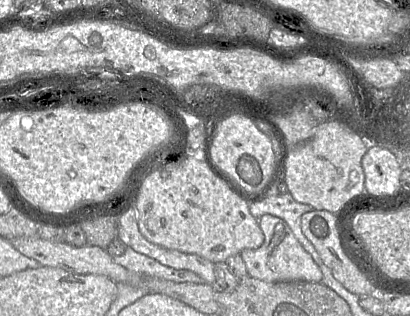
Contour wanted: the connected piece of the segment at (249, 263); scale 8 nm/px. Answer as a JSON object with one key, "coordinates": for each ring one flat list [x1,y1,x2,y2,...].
{"coordinates":[[264,214,258,224,264,234,264,242,257,249,244,249,241,255,248,275,265,282,306,281,320,283,322,272,312,256,302,247,288,224,281,218]]}

